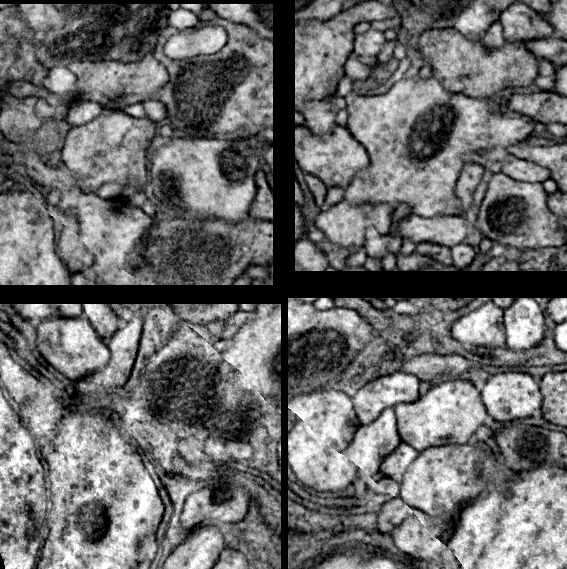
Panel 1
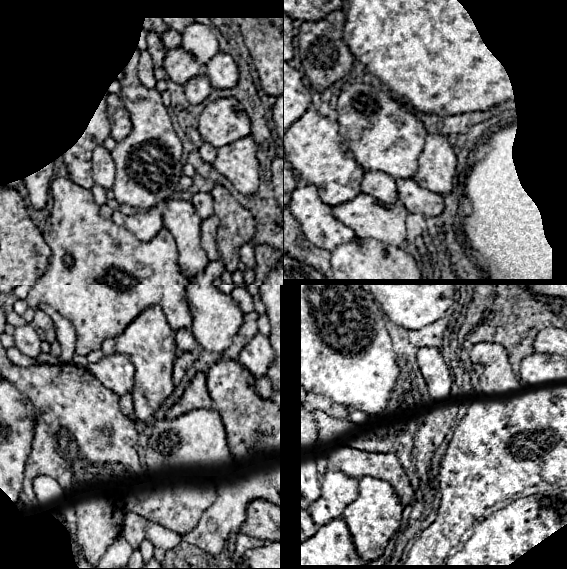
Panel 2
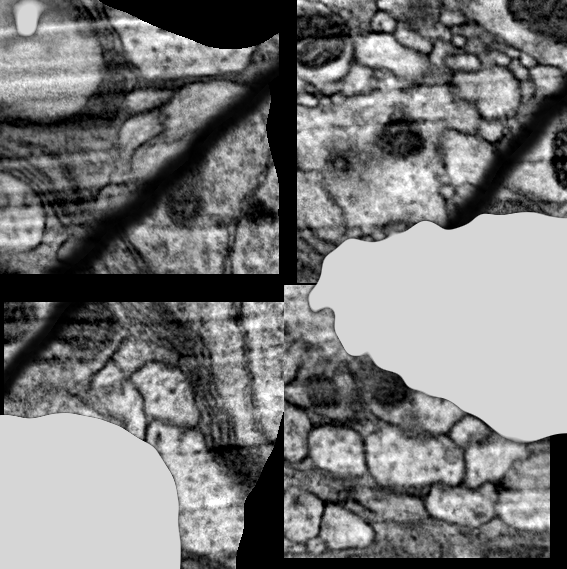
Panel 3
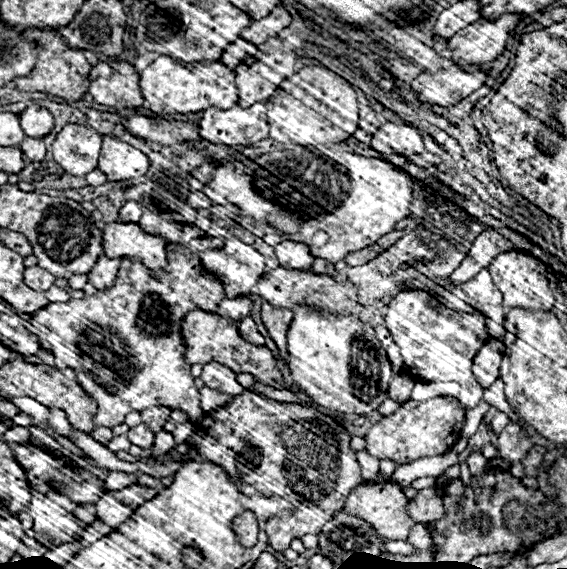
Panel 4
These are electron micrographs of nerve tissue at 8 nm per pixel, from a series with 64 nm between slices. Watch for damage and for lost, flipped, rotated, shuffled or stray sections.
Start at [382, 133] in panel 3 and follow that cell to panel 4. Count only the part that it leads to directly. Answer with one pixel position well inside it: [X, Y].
[124, 343]

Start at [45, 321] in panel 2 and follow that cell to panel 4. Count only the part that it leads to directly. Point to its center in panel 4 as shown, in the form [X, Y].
[156, 417]

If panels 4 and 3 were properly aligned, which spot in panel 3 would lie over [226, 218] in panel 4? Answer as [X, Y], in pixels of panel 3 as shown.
[481, 35]

